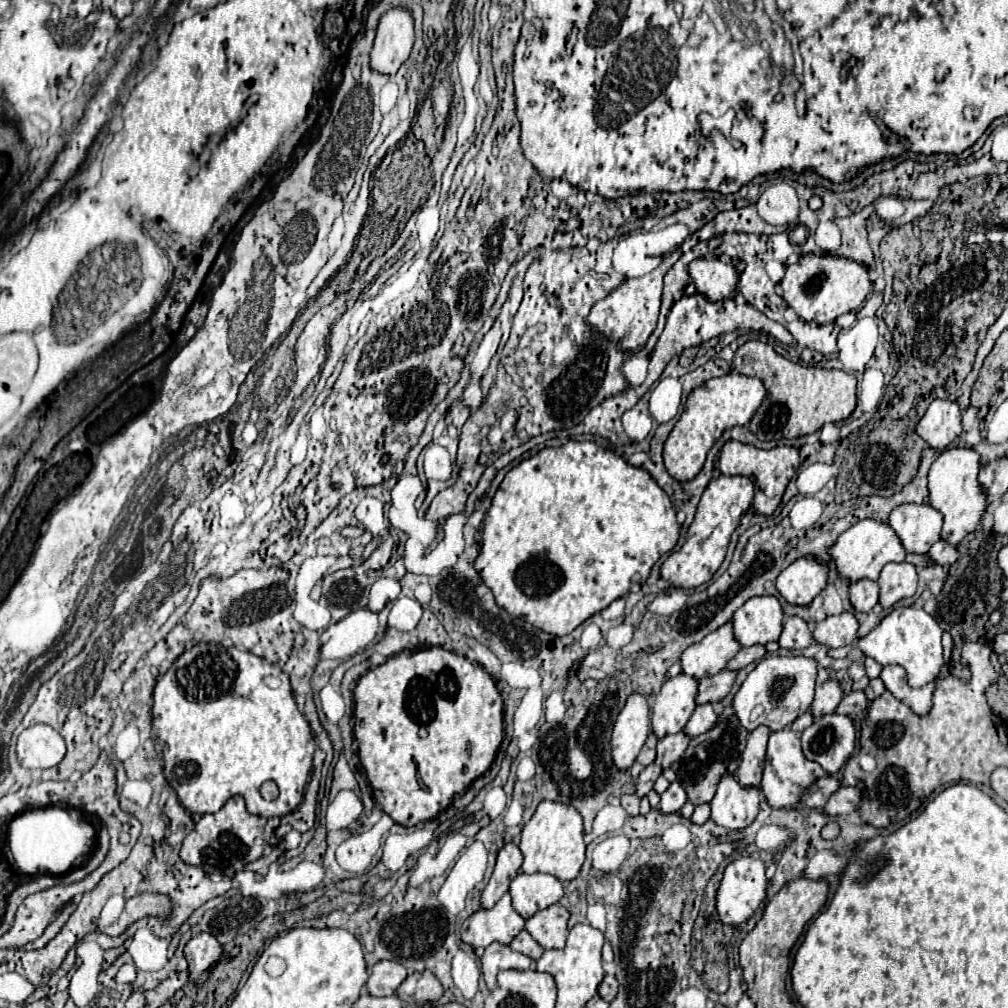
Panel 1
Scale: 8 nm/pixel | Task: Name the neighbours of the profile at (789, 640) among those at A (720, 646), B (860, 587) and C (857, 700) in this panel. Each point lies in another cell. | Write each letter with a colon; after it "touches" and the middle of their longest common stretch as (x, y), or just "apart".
A: apart
B: apart
C: apart

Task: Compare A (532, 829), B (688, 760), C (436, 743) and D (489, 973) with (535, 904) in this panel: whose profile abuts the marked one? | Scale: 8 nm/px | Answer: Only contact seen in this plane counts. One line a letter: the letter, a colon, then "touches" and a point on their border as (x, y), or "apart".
A: touches (543, 873)
B: apart
C: apart
D: apart

